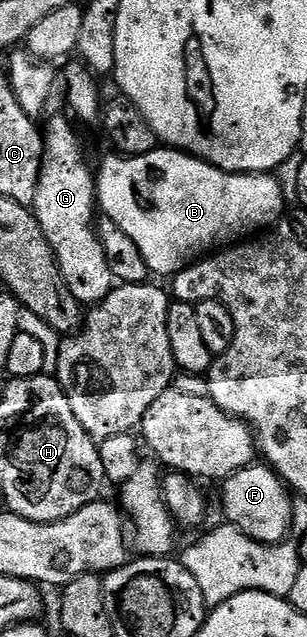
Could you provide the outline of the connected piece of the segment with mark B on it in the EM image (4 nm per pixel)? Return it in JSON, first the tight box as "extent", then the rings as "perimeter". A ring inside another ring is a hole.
{"extent":[96,147,286,279],"perimeter":[[[159,147],[139,157],[110,155],[102,166],[97,166],[96,201],[101,212],[102,209],[106,212],[103,213],[105,220],[116,223],[116,227],[140,247],[140,255],[144,255],[151,274],[159,273],[170,279],[203,255],[217,250],[223,242],[238,243],[253,238],[259,231],[275,224],[283,216],[282,208],[286,205],[282,185],[276,178],[268,173],[225,173],[193,153]]]}

